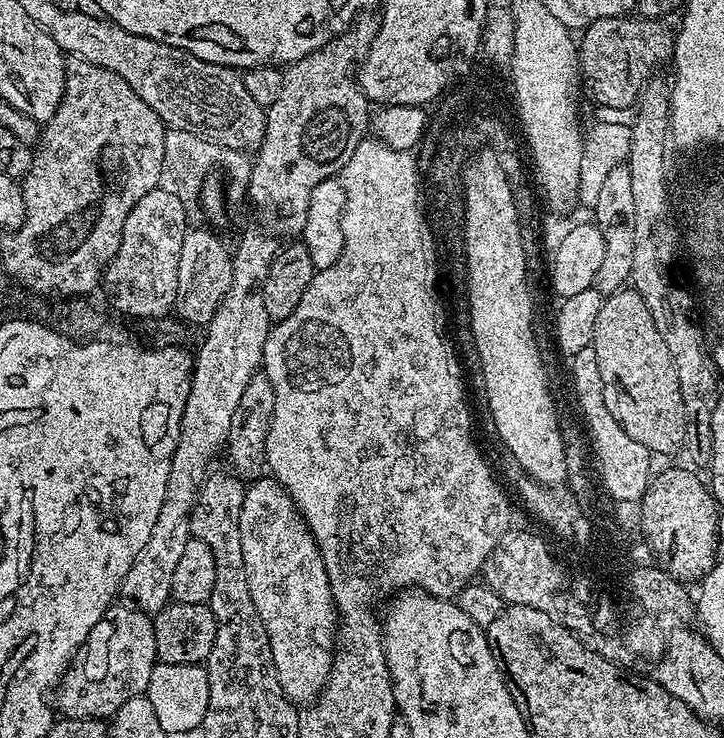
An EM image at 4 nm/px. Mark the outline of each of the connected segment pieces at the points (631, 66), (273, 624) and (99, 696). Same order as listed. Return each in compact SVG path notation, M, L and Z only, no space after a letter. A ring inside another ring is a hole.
M636 14L611 16L596 20L583 29L578 40L580 75L585 89L596 88L592 96L600 100L604 108L629 107L627 96L633 95L632 80L627 72L639 78L648 78L659 64L664 64L674 56L674 32L664 25L660 18L641 18ZM632 92L632 93L631 93Z
M257 478L244 489L242 514L238 518L238 530L242 538L242 562L246 562L246 582L250 582L250 598L254 598L254 610L258 610L262 626L266 626L266 638L270 642L270 654L274 658L278 686L282 686L282 694L286 694L286 698L293 704L308 706L328 685L338 631L336 604L330 594L330 582L326 566L322 562L320 547L308 531L308 524L301 516L300 509L276 479L264 479Z
M117 603L108 608L104 619L90 630L86 642L60 677L54 689L55 707L61 717L70 720L107 721L125 702L130 702L130 698L147 693L150 670L154 670L157 663L152 616L127 603Z

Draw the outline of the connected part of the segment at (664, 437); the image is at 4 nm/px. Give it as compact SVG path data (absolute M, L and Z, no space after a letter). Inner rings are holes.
M625 286L618 292L605 295L602 310L598 310L598 319L594 321L594 338L591 348L598 358L598 370L602 374L602 394L606 398L606 410L610 410L610 414L614 414L614 418L620 423L622 430L626 430L626 434L630 434L630 438L642 442L642 446L646 446L649 452L659 454L659 452L670 451L679 440L681 443L687 437L688 415L686 406L682 402L682 390L678 386L678 370L674 370L674 358L670 358L670 350L666 347L666 342L662 342L662 334L658 334L658 326L654 326L654 318L646 306L642 294L638 294L635 288Z

